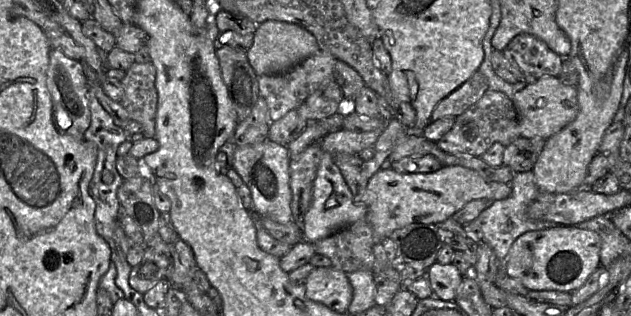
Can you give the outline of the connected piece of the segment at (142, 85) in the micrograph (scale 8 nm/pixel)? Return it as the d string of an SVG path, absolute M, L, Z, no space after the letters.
M136 61L126 70L121 80L124 94L120 103L129 119L141 124L142 135L146 138L155 137L158 103L155 81L156 68L153 63Z

